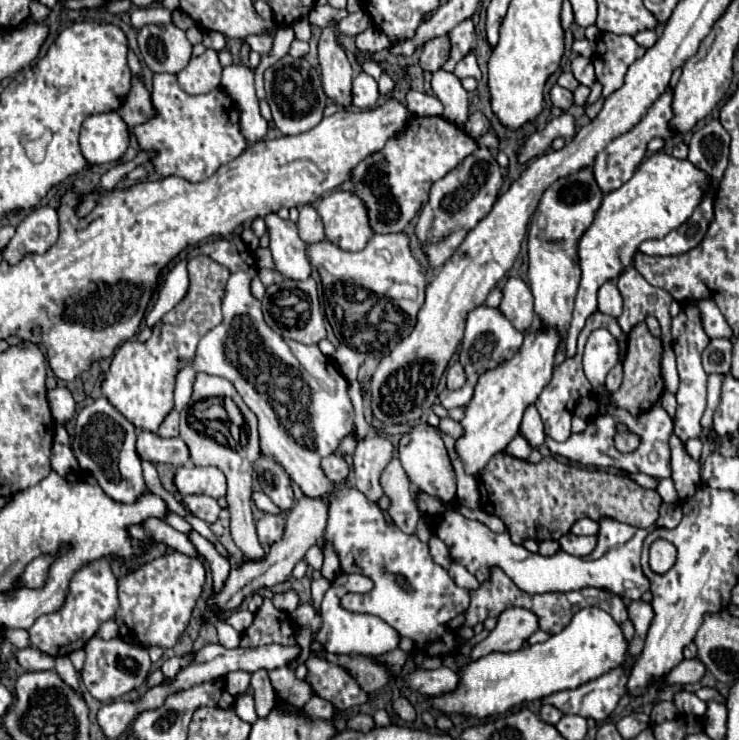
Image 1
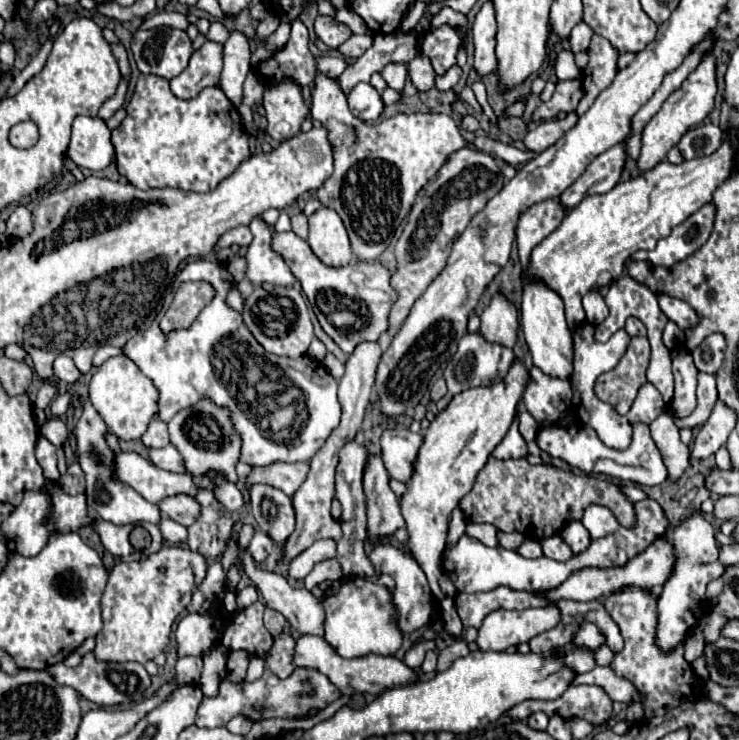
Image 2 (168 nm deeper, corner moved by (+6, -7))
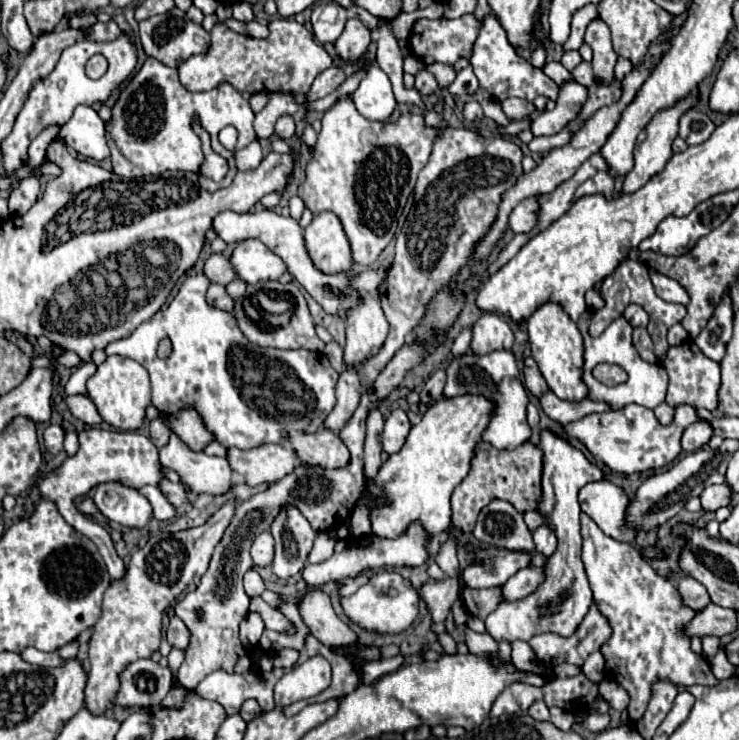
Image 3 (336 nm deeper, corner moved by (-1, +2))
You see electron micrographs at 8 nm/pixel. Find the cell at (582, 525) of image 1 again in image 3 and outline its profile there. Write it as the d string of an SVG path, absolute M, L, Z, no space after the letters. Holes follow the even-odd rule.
M580 513L580 533L582 561L594 603L612 627L610 641L600 647L604 655L604 675L628 691L630 721L638 721L644 715L650 699L650 683L656 679L670 679L678 685L718 685L710 663L690 649L684 625L696 613L682 605L676 587L642 559L634 543L606 537L586 513Z

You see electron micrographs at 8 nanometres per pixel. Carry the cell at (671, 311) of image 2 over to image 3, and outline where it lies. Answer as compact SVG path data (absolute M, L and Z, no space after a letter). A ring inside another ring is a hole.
M648 269L648 273L650 273L650 281L654 285L654 291L658 293L660 299L670 301L670 303L688 305L688 293L684 291L684 287L678 281L674 281L674 279L670 279L654 269Z

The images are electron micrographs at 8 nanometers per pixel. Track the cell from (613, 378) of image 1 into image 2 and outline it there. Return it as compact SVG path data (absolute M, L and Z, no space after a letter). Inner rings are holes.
M533 366L531 382L523 392L523 406L539 426L555 426L559 416L571 408L569 378L551 378Z

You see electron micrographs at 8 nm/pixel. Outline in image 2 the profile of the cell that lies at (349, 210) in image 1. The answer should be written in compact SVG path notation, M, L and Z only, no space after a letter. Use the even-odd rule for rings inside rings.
M319 208L309 216L309 238L315 256L327 266L345 266L353 262L351 240L339 214L331 208Z

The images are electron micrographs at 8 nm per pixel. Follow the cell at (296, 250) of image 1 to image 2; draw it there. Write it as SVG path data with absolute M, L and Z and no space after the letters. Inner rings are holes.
M259 216L251 222L253 242L245 254L247 258L247 278L257 286L263 282L271 282L275 286L293 286L297 280L291 274L287 262L271 250L273 230L271 226Z

